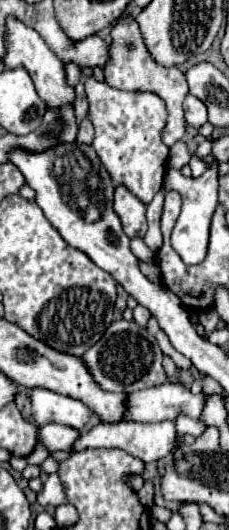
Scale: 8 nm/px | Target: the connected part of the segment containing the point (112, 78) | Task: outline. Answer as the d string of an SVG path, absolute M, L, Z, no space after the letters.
M125 19L121 25L117 25L111 31L111 61L105 65L103 73L105 73L105 81L115 87L115 89L123 89L123 91L149 91L159 95L165 105L167 105L167 125L163 127L163 143L167 147L171 147L173 143L177 143L183 135L185 135L185 117L183 117L183 99L189 93L185 75L179 71L179 67L163 67L163 65L155 65L155 61L151 61L151 55L147 53L147 49L143 49L143 41L139 41L139 29L135 29L135 19Z

